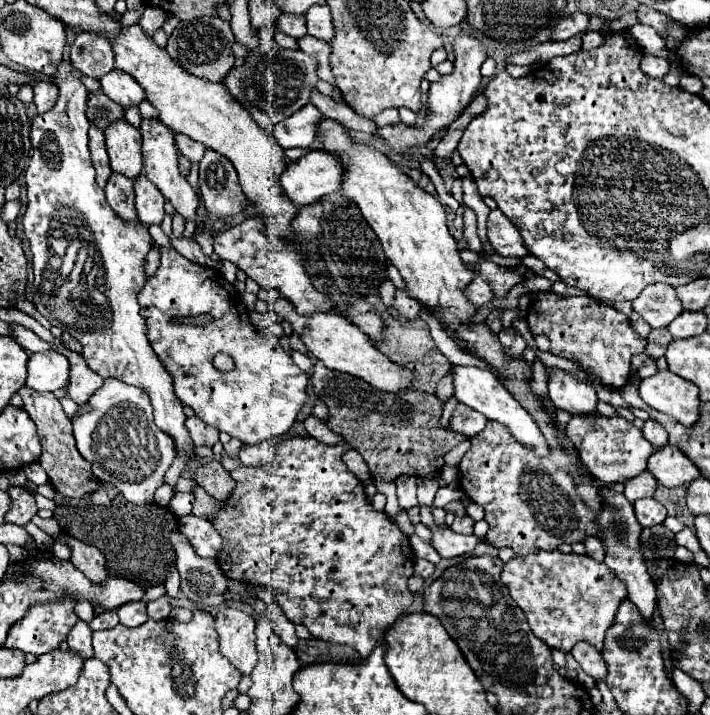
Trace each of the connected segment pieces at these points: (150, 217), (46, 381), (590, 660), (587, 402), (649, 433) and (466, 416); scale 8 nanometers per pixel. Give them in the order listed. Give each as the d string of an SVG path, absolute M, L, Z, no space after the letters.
M139 174L133 182L135 182L137 216L145 224L161 224L161 220L165 216L165 208L163 208L165 196L145 174Z
M47 350L31 354L27 362L27 386L37 392L59 392L69 384L71 364L67 356Z
M577 642L571 650L571 654L575 656L575 660L579 662L579 666L583 668L583 672L587 672L589 676L593 676L595 680L605 678L607 668L605 668L605 660L601 658L601 654L589 646L587 642Z
M555 370L549 376L549 400L555 408L567 410L573 416L593 416L599 402L591 382L577 380L563 370Z
M647 420L643 426L643 436L655 446L655 448L663 448L667 444L667 432L663 430L663 426L659 426L659 422L655 420Z
M459 404L451 416L451 428L455 432L461 432L465 436L475 436L479 434L485 426L487 426L487 418L483 418L483 414L479 414L473 408L467 408L465 404Z

